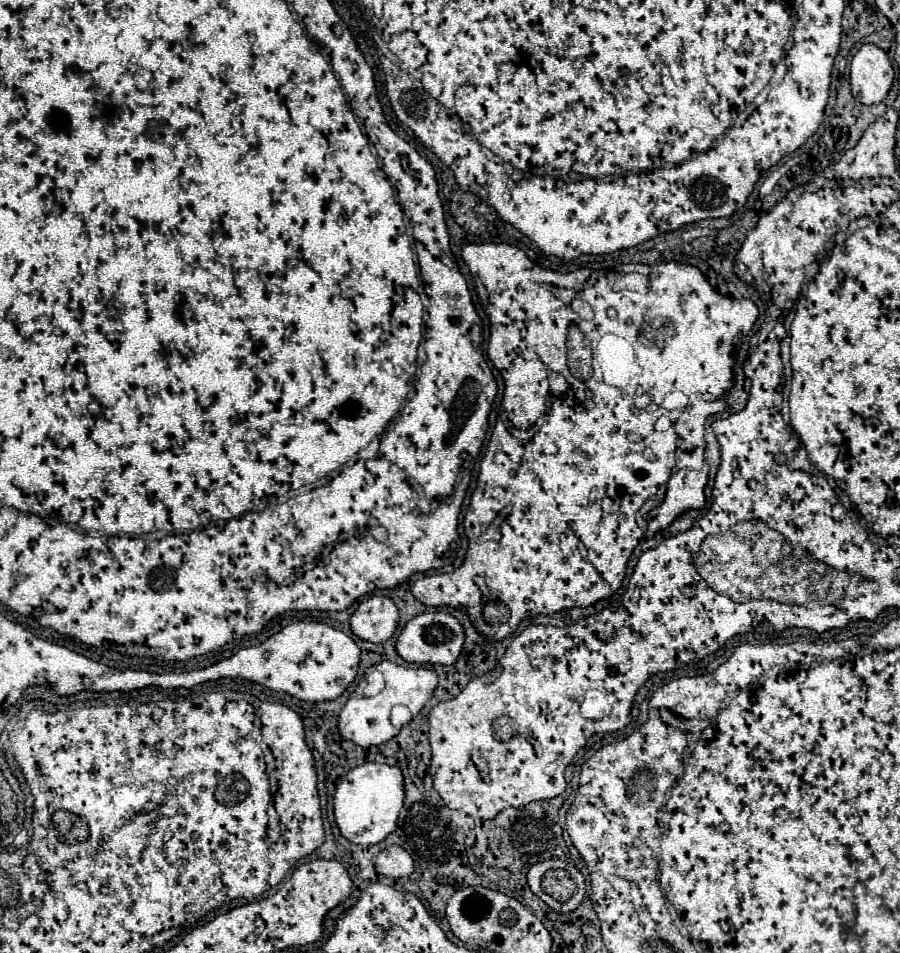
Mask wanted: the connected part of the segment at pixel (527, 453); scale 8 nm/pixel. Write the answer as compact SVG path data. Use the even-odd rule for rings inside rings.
M470 243L464 246L461 250L461 256L472 274L474 284L476 284L476 292L482 300L482 306L488 314L490 321L490 337L487 348L488 359L492 362L497 370L500 370L502 378L506 380L506 390L504 390L501 408L507 413L507 418L513 414L513 422L508 423L508 427L517 429L528 429L534 426L536 421L542 414L548 418L548 422L540 424L540 430L528 440L522 442L518 438L514 438L512 434L508 434L508 428L504 426L504 422L496 422L496 428L492 432L492 438L488 442L486 454L482 458L480 464L480 472L478 474L476 490L470 498L470 506L468 510L472 510L472 514L464 516L464 530L466 536L470 540L468 546L468 554L464 564L450 573L438 573L430 576L424 576L420 580L414 582L412 586L412 594L426 606L452 606L452 608L464 608L464 612L472 618L474 626L490 626L492 628L492 638L494 640L504 640L508 634L512 634L520 620L524 618L532 618L538 614L554 614L566 608L574 608L574 606L590 606L602 598L608 598L612 592L616 592L622 586L622 580L626 576L626 564L630 560L630 552L646 538L654 536L658 530L666 528L668 524L672 524L672 520L676 516L680 516L682 512L690 510L690 508L704 508L706 504L706 496L704 496L704 486L708 482L708 474L700 472L705 465L704 454L702 454L702 464L698 468L682 468L678 466L678 454L680 452L692 452L696 448L700 448L705 452L706 442L704 440L704 424L708 420L708 416L722 412L726 406L724 394L732 388L732 350L734 350L734 340L740 334L746 336L754 326L756 318L758 318L758 308L754 306L752 300L734 300L730 296L722 296L720 292L716 292L708 280L704 278L704 274L694 268L694 266L686 266L686 264L676 264L676 262L664 262L664 264L654 264L652 266L652 280L650 280L650 288L648 292L640 294L640 292L628 292L628 290L620 290L614 292L612 286L616 282L616 274L620 276L620 272L610 272L602 278L598 278L592 286L590 286L590 276L588 270L576 270L574 274L560 274L560 272L552 272L546 268L540 268L538 264L534 264L520 248L506 243ZM576 324L580 326L582 334L590 340L592 346L592 376L586 381L581 381L572 376L572 382L567 382L564 378L564 362L567 360L566 340L568 334L568 326ZM549 360L554 360L554 368L558 366L558 374L550 374L554 372L548 368ZM542 390L546 392L546 402L541 397ZM602 502L614 502L614 510L604 510L602 512Z

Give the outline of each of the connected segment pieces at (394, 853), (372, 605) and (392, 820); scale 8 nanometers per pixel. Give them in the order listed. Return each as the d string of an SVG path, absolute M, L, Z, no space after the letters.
M388 846L378 854L376 870L380 874L384 874L384 876L406 878L406 876L410 876L414 872L414 860L404 848Z
M370 596L350 618L352 632L368 642L386 642L398 628L398 608L390 598Z
M366 762L352 768L338 784L334 794L334 816L342 836L360 846L382 842L396 830L396 820L402 810L404 796L404 776L400 768L378 762Z

